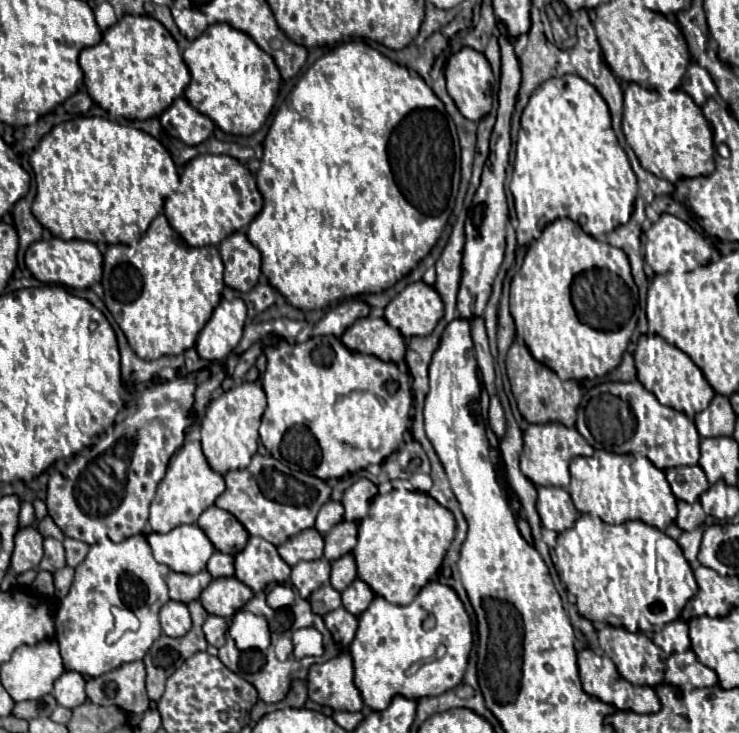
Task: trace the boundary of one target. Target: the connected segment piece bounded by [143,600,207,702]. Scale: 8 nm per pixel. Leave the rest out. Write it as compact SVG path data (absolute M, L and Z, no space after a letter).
M199 600L189 604L189 614L193 620L191 630L181 638L169 638L159 636L149 652L143 658L143 664L147 668L147 694L149 700L157 702L165 690L165 680L195 652L203 652L207 648L207 640L201 632L201 626L207 618L205 608Z

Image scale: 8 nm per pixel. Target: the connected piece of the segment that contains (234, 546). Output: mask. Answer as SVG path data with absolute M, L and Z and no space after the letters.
M217 506L207 508L201 514L201 518L199 518L197 524L205 532L205 536L211 540L211 544L215 546L215 550L219 550L223 554L235 556L247 544L249 534L241 526L241 522L233 514L221 510Z

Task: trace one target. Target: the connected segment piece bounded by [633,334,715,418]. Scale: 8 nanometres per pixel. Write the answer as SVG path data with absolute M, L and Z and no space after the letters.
M641 336L635 350L635 368L637 368L637 380L651 392L655 398L669 408L675 408L689 418L693 418L697 412L703 412L709 402L713 400L715 392L705 380L703 372L693 364L693 360L681 352L677 346L665 342L661 336Z

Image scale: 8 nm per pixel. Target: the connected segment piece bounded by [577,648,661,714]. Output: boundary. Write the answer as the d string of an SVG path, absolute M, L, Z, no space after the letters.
M589 648L577 650L577 668L579 668L583 692L593 696L593 698L599 698L605 704L611 704L615 710L631 710L631 712L637 712L637 714L649 714L649 712L657 712L661 708L653 688L635 686L635 684L629 684L627 680L623 680L623 676L617 672L617 668L609 660L609 656L599 656Z

